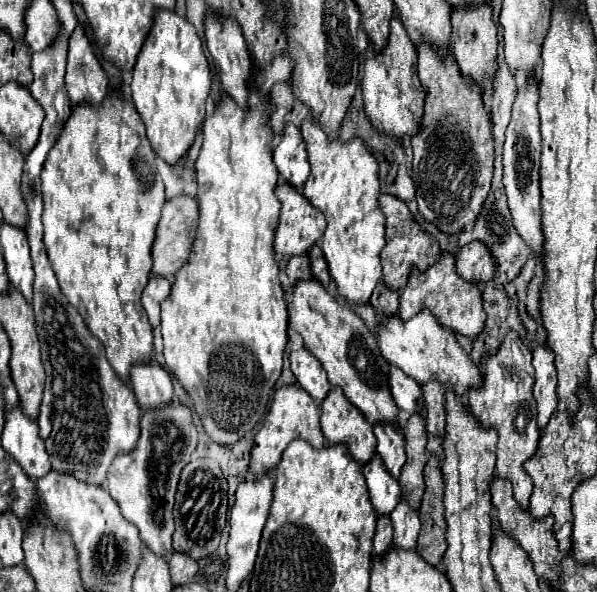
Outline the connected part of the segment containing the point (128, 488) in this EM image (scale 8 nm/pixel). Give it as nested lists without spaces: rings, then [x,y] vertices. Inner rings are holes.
[[[175,402],[169,410],[157,410],[157,414],[141,416],[141,438],[137,450],[129,454],[119,454],[113,468],[109,468],[107,490],[113,500],[119,504],[121,514],[133,522],[139,532],[143,544],[159,558],[167,558],[173,554],[173,504],[175,490],[179,482],[179,474],[183,466],[189,462],[191,452],[197,446],[197,430],[191,420],[189,408]]]

